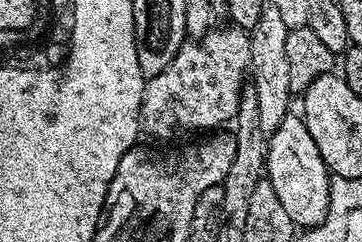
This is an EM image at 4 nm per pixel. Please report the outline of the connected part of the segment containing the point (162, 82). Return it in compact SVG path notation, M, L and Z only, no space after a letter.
M227 27L211 29L199 40L184 42L163 72L145 81L139 101L139 125L145 135L147 133L160 140L170 140L186 132L196 134L214 130L221 127L218 125L235 119L239 97L250 67L251 44L249 35L243 29Z

